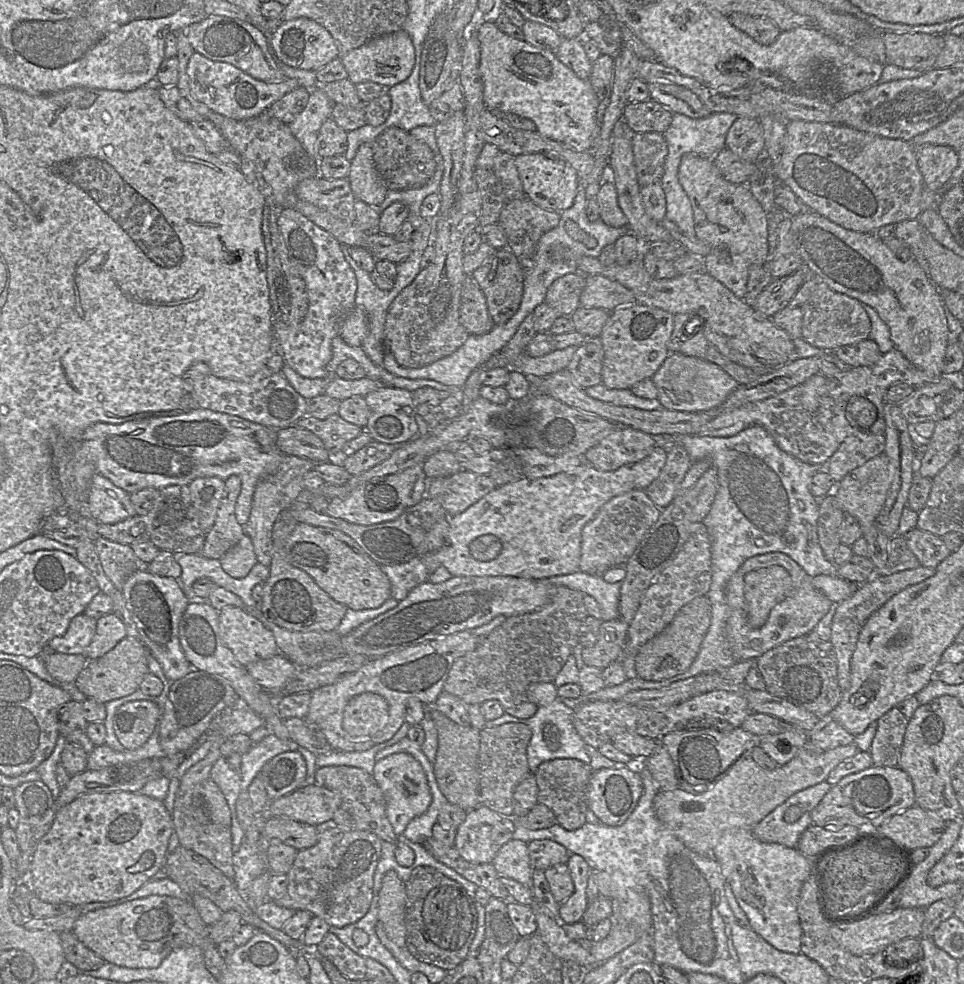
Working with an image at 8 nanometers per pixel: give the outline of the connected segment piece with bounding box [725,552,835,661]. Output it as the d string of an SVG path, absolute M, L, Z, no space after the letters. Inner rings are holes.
M781 552L756 555L745 560L727 583L726 601L728 618L725 636L736 661L757 659L766 651L787 640L809 634L830 608L835 606L829 598L813 586L812 577L790 556ZM770 566L781 566L786 569L791 576L793 588L788 597L771 609L769 617L762 627L752 628L748 623L748 607L744 595L745 576L750 571Z

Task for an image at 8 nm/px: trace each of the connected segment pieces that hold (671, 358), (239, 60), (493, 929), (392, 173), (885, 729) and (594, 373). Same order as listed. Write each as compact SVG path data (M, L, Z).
M670 353L652 380L663 409L690 413L715 410L739 386L739 383L716 364L680 353Z
M209 15L191 24L185 28L185 31L194 51L206 58L232 64L254 79L266 83L278 83L286 79L278 67L268 36L249 21Z
M491 897L485 907L485 938L477 955L481 966L502 962L521 938L509 917L507 903Z
M390 127L384 130L371 144L375 168L388 190L421 188L436 171L437 165L431 148L401 128Z
M894 707L880 717L877 730L869 750L873 766L898 766L901 748L909 719Z
M600 338L587 339L578 347L566 369L576 385L586 389L602 384L603 361L604 350Z

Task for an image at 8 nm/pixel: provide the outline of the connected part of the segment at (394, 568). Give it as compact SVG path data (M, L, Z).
M421 556L398 565L380 565L391 583L391 598L402 601L418 585L429 581L430 574Z

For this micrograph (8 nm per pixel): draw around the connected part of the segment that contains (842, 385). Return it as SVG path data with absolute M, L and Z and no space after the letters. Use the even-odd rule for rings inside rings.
M894 348L883 354L872 366L852 367L834 377L819 373L776 396L721 412L708 421L697 435L730 437L750 426L758 425L773 437L784 452L807 464L825 464L850 435L860 432L885 435L883 410L887 401L886 393L892 385L900 382L919 388L928 383L928 376ZM854 397L868 399L877 409L877 419L868 429L859 428L847 418L847 406Z

